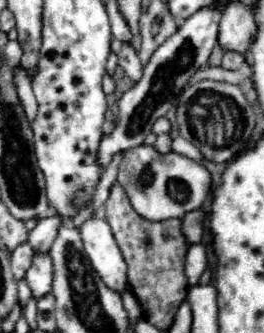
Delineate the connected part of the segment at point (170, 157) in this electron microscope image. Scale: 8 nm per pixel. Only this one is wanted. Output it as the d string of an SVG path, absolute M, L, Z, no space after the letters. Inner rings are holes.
M139 145L125 151L117 181L129 195L133 209L149 221L183 217L185 213L199 209L211 189L211 175L205 165L173 151L159 153L151 145Z

